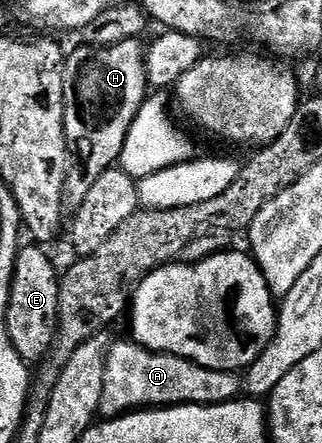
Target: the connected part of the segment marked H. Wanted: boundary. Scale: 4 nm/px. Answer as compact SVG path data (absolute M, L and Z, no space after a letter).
M141 40L106 48L80 47L70 51L65 62L65 138L76 159L81 159L67 181L67 200L73 206L87 198L87 190L95 186L99 174L120 161L131 122L135 122L147 98L145 88L150 87L145 73L147 48Z

